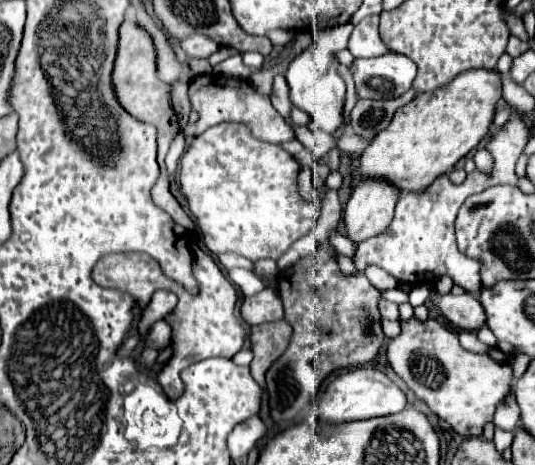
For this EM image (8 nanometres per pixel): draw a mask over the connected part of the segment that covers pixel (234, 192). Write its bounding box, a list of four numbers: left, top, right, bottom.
[180,122,324,260]

